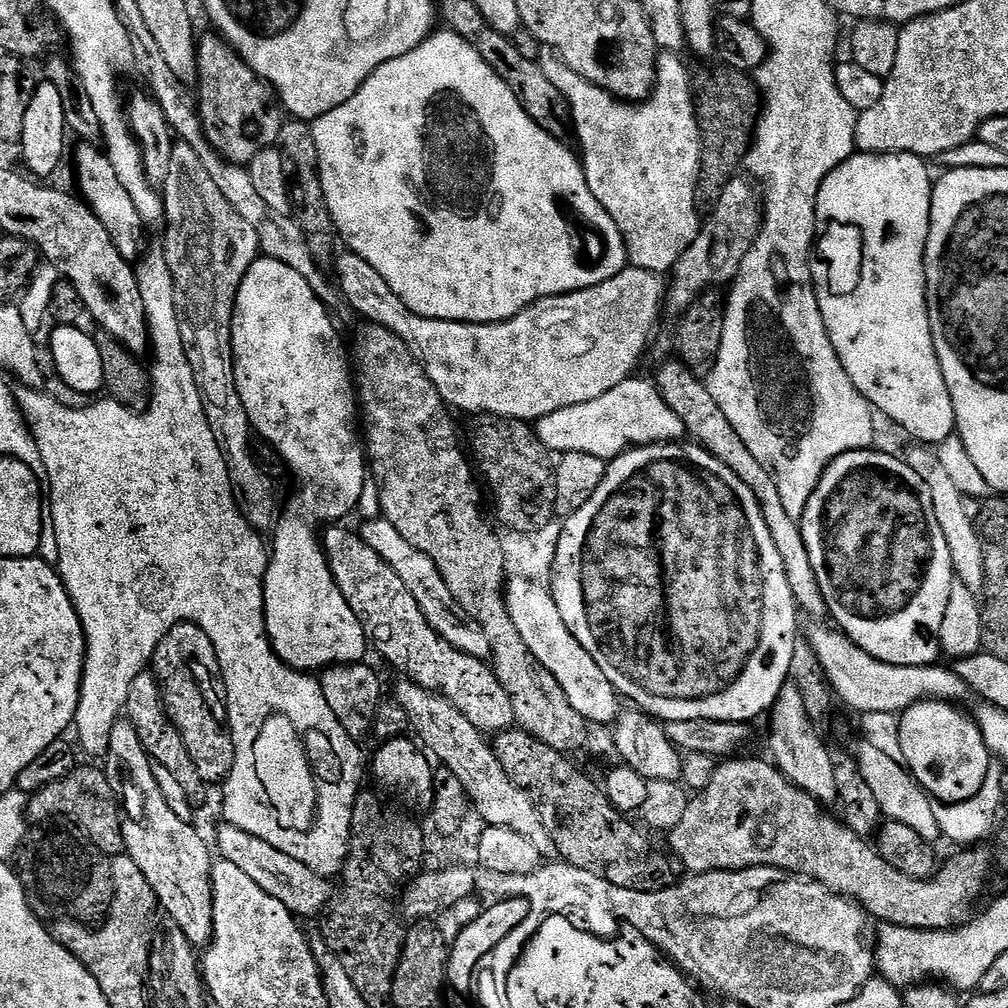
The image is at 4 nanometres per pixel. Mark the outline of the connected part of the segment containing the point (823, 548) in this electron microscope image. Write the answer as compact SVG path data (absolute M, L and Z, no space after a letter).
M876 451L847 452L832 461L832 465L822 474L806 506L804 517L798 522L800 533L810 554L810 566L814 566L814 574L818 574L818 586L822 586L822 598L826 602L831 619L837 620L835 623L839 631L850 637L862 650L866 650L866 654L887 664L894 666L936 664L942 656L939 642L942 618L946 614L946 606L950 602L950 590L954 583L950 546L946 546L946 534L942 534L942 526L938 526L938 518L934 518L934 502L930 499L930 486L926 486L926 482L922 482L922 478L918 478L918 474L914 474L912 467L899 455L891 456L888 452Z

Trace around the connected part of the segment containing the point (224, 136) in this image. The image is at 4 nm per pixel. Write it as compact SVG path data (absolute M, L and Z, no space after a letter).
M216 34L211 35L212 36L201 35L196 46L196 80L198 81L198 85L200 84L200 92L198 88L198 107L200 117L202 118L202 126L204 127L206 138L220 151L220 155L223 156L224 159L230 161L232 164L247 166L254 158L258 158L258 154L262 154L262 150L276 145L278 142L278 134L282 130L286 119L286 113L283 107L278 103L278 97L272 85L269 84L267 80L262 79L260 75L241 58L239 52L235 52L223 38Z

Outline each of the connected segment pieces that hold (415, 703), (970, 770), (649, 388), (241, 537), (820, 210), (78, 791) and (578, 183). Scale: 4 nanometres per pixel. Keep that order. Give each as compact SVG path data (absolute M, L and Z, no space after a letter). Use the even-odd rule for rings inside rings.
M407 678L401 681L394 692L394 699L402 706L402 710L406 710L411 731L416 731L415 739L437 761L440 759L439 763L443 767L454 770L458 782L462 782L466 790L475 815L477 812L485 820L485 825L514 830L522 834L522 838L530 838L545 861L559 861L560 851L554 846L554 838L550 838L546 826L542 826L542 818L536 805L532 803L531 796L508 777L506 770L502 770L502 762L498 762L495 747L489 741L488 744L484 741L487 740L485 733L479 732L470 718L466 718L466 714L462 714L462 710L454 707L449 700L444 700L435 692L426 690Z
M919 700L899 717L906 767L933 801L942 804L974 798L982 790L988 767L994 762L975 719L952 708L955 707L943 700Z
M629 378L614 386L614 390L606 390L602 398L594 398L594 402L582 402L578 406L566 406L566 410L558 410L549 416L535 421L536 437L544 443L552 454L581 452L594 454L594 458L602 458L611 462L630 448L645 444L675 444L686 436L682 418L666 406L662 394L651 379L636 380Z
M149 251L147 255L143 257L142 263L138 268L138 275L140 278L140 289L142 290L142 302L146 306L146 318L148 319L148 338L150 341L150 356L156 359L156 365L151 365L150 368L150 399L148 401L148 407L143 412L137 414L132 411L131 408L126 407L124 404L119 404L118 401L111 398L103 398L95 404L95 402L89 403L87 406L81 406L78 408L67 408L62 406L54 398L50 398L47 391L40 391L38 389L27 388L24 384L17 383L14 391L16 393L16 403L21 412L24 413L24 420L28 423L28 428L32 431L32 437L34 442L38 446L38 454L42 454L42 466L46 466L46 474L48 479L46 481L46 496L50 501L50 531L56 536L56 545L60 548L60 559L58 561L58 571L60 573L60 580L64 584L64 589L68 592L68 597L72 600L72 605L76 608L76 613L80 615L80 625L84 627L84 677L80 683L80 701L78 702L78 710L76 711L76 718L74 721L74 728L76 736L80 739L79 747L89 752L92 756L105 756L109 755L108 747L110 746L110 730L114 730L116 721L121 719L122 713L125 711L128 703L128 691L130 685L134 682L134 678L138 678L138 674L142 674L150 664L153 654L156 652L158 642L162 637L174 627L175 624L190 623L196 624L206 634L206 638L210 638L210 642L214 646L214 650L218 654L218 662L220 663L220 673L224 679L226 685L226 703L228 706L228 731L232 733L232 741L234 742L234 754L236 755L236 761L234 766L230 770L228 779L223 781L222 789L224 788L224 817L223 819L229 824L238 826L238 830L246 830L246 834L254 834L254 838L258 838L262 842L266 842L270 846L274 846L274 850L282 850L282 854L290 854L290 858L294 858L298 862L302 862L302 866L306 866L314 874L323 876L325 878L333 878L332 876L339 877L344 871L344 865L348 858L348 846L353 837L352 835L352 811L356 805L356 797L360 795L362 791L362 785L360 785L360 779L366 776L366 756L360 753L360 748L357 741L350 734L346 734L346 730L342 726L342 722L338 722L338 718L334 718L334 710L330 710L330 702L326 702L326 694L322 694L322 686L319 679L315 675L307 672L297 672L295 668L290 668L288 665L276 657L276 652L272 648L272 642L268 638L268 631L264 625L264 575L268 569L268 561L270 559L269 549L262 541L261 533L256 529L251 528L246 522L246 518L240 513L240 503L236 501L236 489L232 487L232 479L228 473L228 463L226 458L222 454L222 450L218 446L218 442L214 438L214 430L210 430L210 422L206 418L206 410L202 406L202 398L198 394L198 386L194 382L194 370L190 370L190 358L186 358L186 346L182 346L182 330L178 330L178 310L174 306L174 278L170 274L168 269L168 263L166 258L159 252Z
M857 151L855 154L843 160L840 165L833 172L828 175L822 182L822 186L818 190L818 202L816 203L816 243L814 245L814 252L810 263L812 266L812 285L816 288L816 297L818 298L818 306L822 310L822 318L826 322L826 330L830 334L830 342L834 346L834 350L838 354L838 358L842 362L842 366L846 370L846 374L850 374L850 382L854 382L854 386L865 398L877 413L880 412L884 416L889 416L894 423L900 428L905 428L910 435L913 436L913 441L919 442L924 446L938 446L945 438L953 435L956 427L956 419L954 418L954 406L950 402L950 390L946 386L946 378L942 378L942 366L938 362L938 354L934 346L934 338L932 337L932 314L928 310L928 283L926 282L926 274L924 273L924 251L928 242L928 235L930 234L930 210L932 209L932 189L934 187L934 176L928 173L925 157L915 156L914 154L906 154L905 152L862 152Z
M77 766L72 769L70 774L66 774L66 778L62 778L58 782L50 782L28 796L29 821L56 822L59 821L56 820L59 816L65 816L69 820L69 822L67 821L69 825L91 833L94 837L94 843L98 846L98 850L102 850L105 856L115 858L125 855L124 838L126 835L126 824L124 828L124 820L120 817L120 800L116 797L116 792L112 789L112 784L108 781L108 776L102 769Z
M433 31L427 40L423 40L414 50L410 50L410 54L402 54L402 58L394 58L390 62L378 66L378 70L374 70L374 74L370 74L370 78L366 78L363 86L356 91L354 98L342 102L342 106L330 110L330 114L322 114L316 120L311 121L311 126L314 142L318 145L320 181L326 198L326 206L330 210L332 221L343 247L347 251L361 256L370 266L374 266L374 270L378 270L378 274L382 274L382 278L386 278L386 286L390 286L390 290L394 290L394 294L398 294L398 298L402 298L402 302L406 302L406 306L416 316L434 318L435 320L453 320L463 324L497 324L503 320L514 318L522 310L526 310L531 304L547 296L561 296L567 292L577 292L586 290L590 286L598 286L602 282L606 282L606 278L614 278L614 274L621 272L628 264L628 251L624 245L622 234L618 230L614 218L610 218L610 214L606 214L606 210L600 205L598 198L594 198L594 194L590 194L590 186L584 177L584 166L579 155L573 149L571 152L564 145L563 139L542 130L542 126L538 126L538 122L534 122L530 118L524 105L518 102L518 98L514 98L514 90L510 90L510 86L506 86L506 82L502 82L502 78L498 78L498 74L493 68L486 66L482 54L478 54L478 50L474 50L474 46L470 46L470 42L462 39L457 32Z

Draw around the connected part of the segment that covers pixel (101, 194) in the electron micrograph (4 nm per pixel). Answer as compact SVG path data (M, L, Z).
M83 142L77 143L76 146L76 176L80 179L79 195L88 209L98 218L98 222L106 226L110 242L118 246L118 254L122 254L122 258L130 262L139 261L146 252L146 247L144 248L146 222L142 214L138 214L138 206L134 206L126 186L118 182L118 174L114 174L114 166L110 166L110 158L103 147Z

